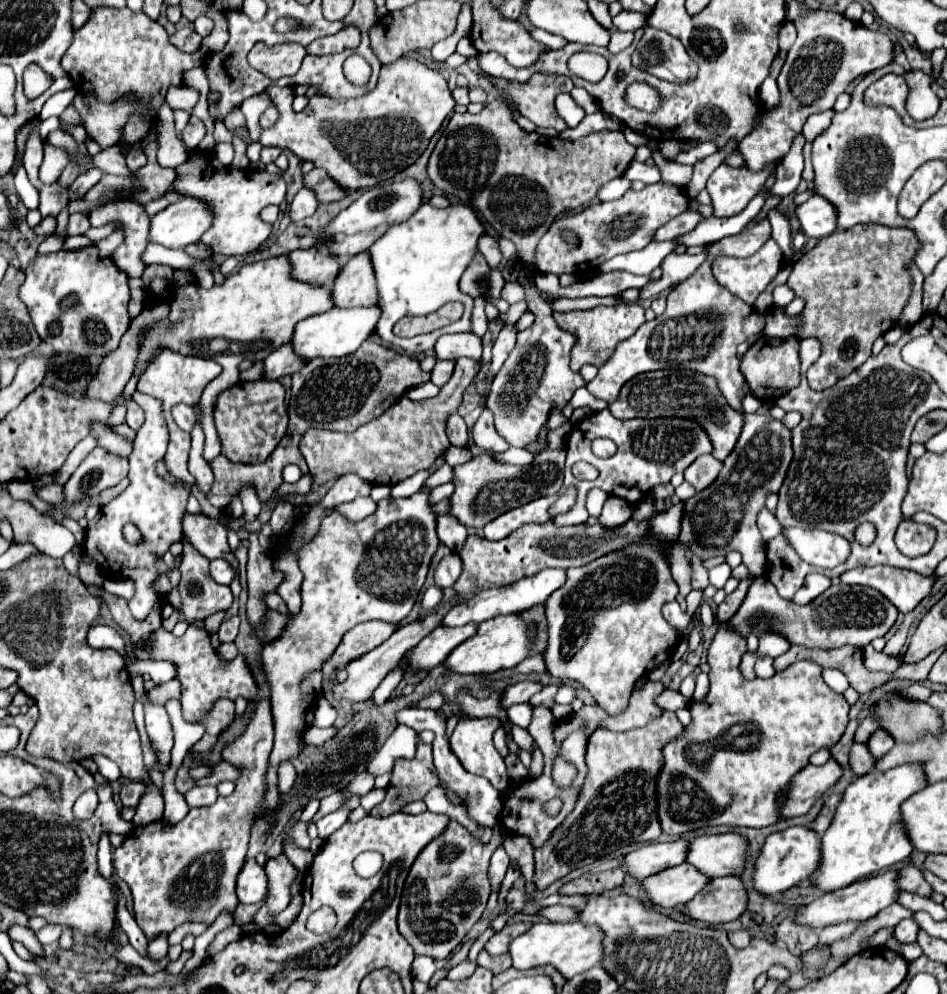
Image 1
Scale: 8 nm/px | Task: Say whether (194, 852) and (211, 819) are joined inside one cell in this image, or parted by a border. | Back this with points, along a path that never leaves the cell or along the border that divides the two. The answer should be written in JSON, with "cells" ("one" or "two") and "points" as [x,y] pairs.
{"cells":"one","points":[[213,839]]}

